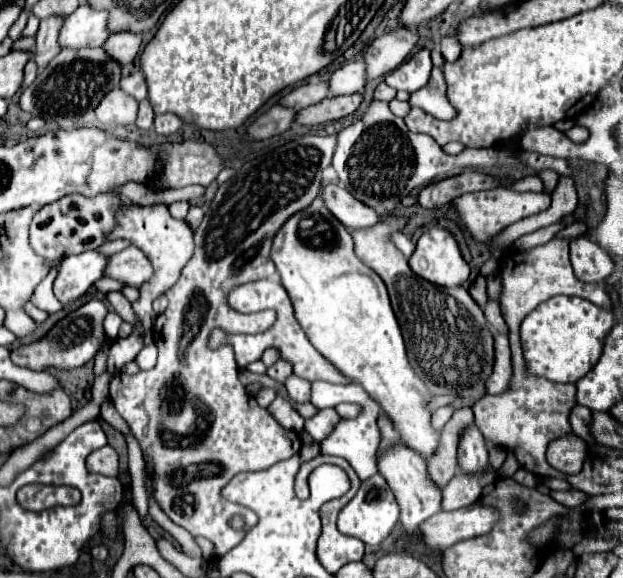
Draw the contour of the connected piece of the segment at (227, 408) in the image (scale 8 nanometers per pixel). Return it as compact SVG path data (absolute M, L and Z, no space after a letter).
M303 135L255 161L245 163L227 183L219 185L205 219L195 231L195 253L181 271L179 281L165 293L169 307L157 317L153 325L155 343L159 345L157 365L149 371L141 371L139 375L117 373L111 377L111 401L143 449L159 507L173 523L181 525L191 535L211 539L217 547L217 555L233 549L243 539L241 531L235 531L227 525L231 515L245 517L247 525L257 523L257 515L251 509L223 501L219 491L241 471L259 471L275 465L277 461L289 459L299 449L299 435L281 427L273 415L259 407L255 397L245 391L243 383L239 381L231 347L207 351L207 339L213 327L221 327L231 333L263 333L275 323L275 311L243 315L225 303L225 295L235 285L265 277L265 267L271 263L271 243L277 231L285 225L287 219L293 217L291 207L309 207L317 199L321 173L331 163L333 151L335 137Z

